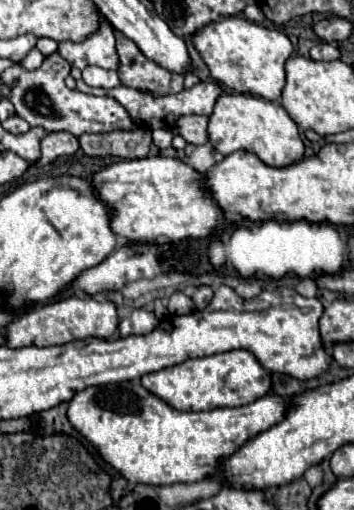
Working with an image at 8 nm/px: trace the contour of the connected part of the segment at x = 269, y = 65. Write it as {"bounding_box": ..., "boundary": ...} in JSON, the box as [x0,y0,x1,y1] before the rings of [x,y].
{"bounding_box":[191,17,293,101],"boundary":[[[227,17],[203,25],[191,35],[191,41],[217,83],[237,93],[261,95],[269,101],[277,101],[281,97],[281,89],[285,85],[285,61],[293,53],[293,45],[287,35],[243,17]]]}

